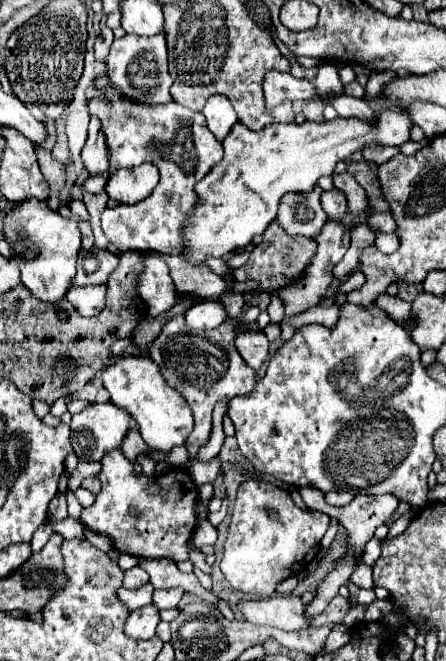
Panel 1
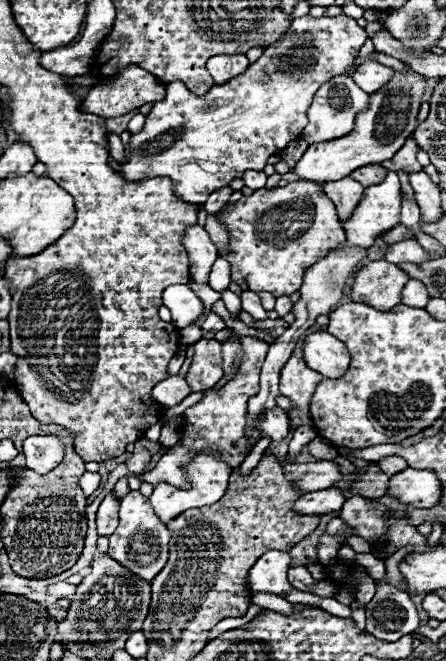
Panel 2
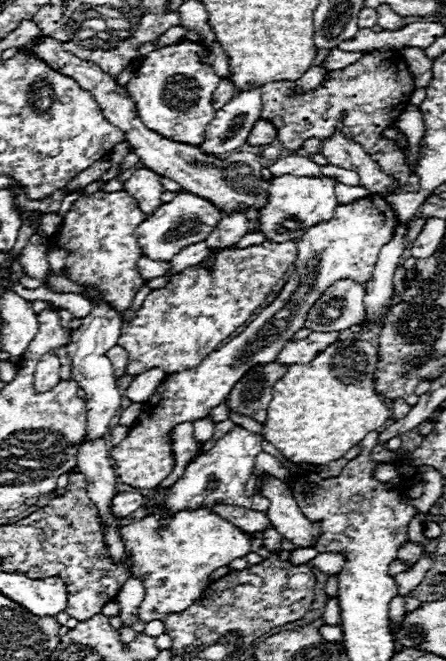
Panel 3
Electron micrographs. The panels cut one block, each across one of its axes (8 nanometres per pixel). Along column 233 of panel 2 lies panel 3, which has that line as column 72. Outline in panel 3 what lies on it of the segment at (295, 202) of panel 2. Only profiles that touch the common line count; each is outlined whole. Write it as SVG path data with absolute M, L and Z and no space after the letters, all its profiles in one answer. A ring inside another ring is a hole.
M100 190L94 196L80 196L72 204L72 210L66 214L66 220L56 234L56 242L68 250L66 266L70 280L76 284L98 286L106 300L110 300L120 312L132 306L134 294L146 284L136 268L136 262L142 256L136 228L142 220L144 216L138 202L128 192Z

